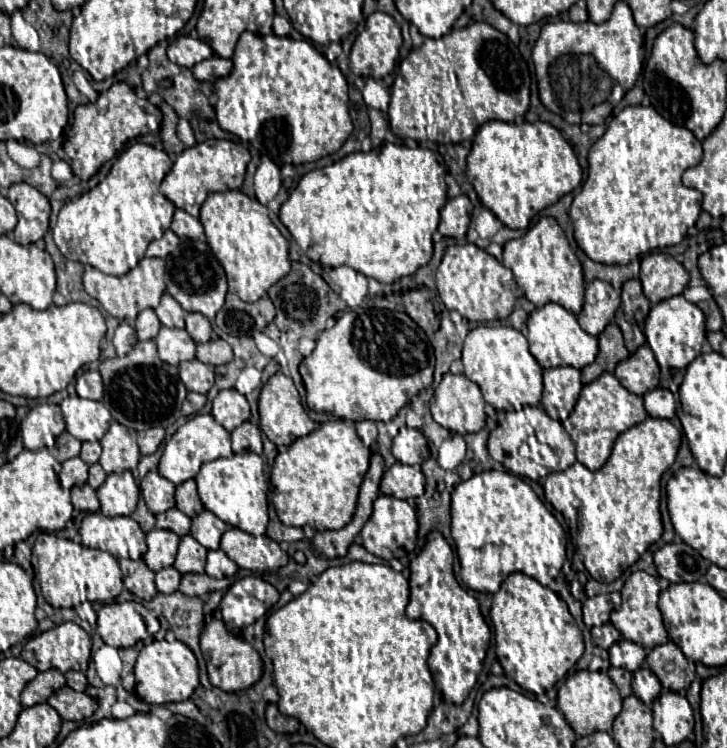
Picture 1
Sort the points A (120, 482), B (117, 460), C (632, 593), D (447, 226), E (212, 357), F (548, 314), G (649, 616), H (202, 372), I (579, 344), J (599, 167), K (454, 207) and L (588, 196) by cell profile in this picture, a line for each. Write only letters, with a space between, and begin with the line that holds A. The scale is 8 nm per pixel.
A
B
C G
D K
E
F I
H
J L

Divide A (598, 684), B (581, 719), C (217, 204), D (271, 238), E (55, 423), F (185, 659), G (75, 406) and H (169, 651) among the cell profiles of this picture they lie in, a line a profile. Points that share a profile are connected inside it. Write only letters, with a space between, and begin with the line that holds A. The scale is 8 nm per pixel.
A B
C D
E
F H
G

